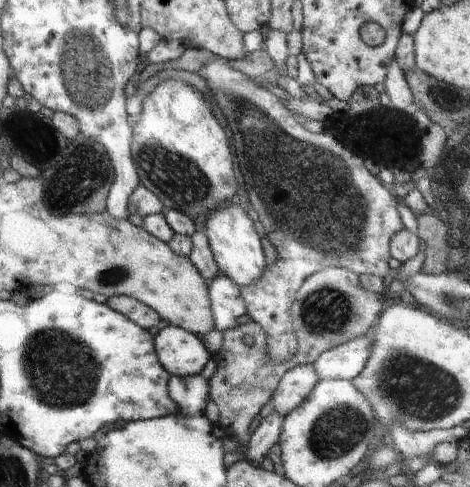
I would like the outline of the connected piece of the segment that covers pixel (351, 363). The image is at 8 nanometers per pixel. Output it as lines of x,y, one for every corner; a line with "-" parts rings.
371,329
366,335
328,349
313,362
319,380
342,379
351,381
364,368
373,337

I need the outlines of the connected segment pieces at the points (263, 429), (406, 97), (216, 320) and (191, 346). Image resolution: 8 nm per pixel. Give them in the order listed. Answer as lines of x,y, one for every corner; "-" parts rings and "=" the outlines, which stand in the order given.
274,410
259,423
247,441
244,454
246,462
260,467
260,462
267,457
272,445
279,442
283,418
278,411
=
395,58
389,64
386,78
373,86
379,93
386,92
390,98
390,108
409,112
413,111
413,94
408,86
403,70
396,64
=
220,273
208,286
213,326
224,332
240,325
237,320
246,314
247,308
237,284
229,276
=
167,325
153,337
160,364
174,376
200,375
213,356
198,335
176,325

